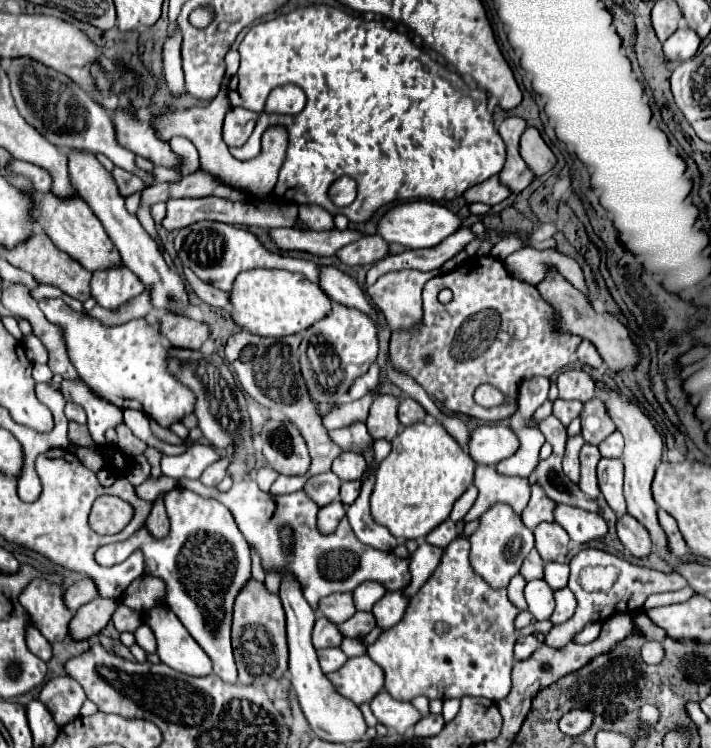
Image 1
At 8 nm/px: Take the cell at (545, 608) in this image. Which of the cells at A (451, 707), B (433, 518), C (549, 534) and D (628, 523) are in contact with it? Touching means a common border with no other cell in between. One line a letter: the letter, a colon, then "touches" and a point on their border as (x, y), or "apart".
A: apart
B: apart
C: apart
D: apart

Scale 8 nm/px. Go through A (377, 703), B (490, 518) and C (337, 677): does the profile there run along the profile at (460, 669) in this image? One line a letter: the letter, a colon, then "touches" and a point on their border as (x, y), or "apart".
A: touches (395, 698)
B: touches (478, 574)
C: touches (379, 666)

